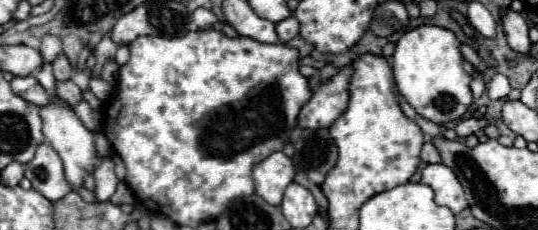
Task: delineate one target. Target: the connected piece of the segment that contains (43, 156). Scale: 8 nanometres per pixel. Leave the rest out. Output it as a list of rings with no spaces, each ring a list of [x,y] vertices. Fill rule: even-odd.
[[[49,144],[37,148],[35,158],[25,164],[25,176],[31,180],[31,186],[51,202],[57,202],[71,192],[63,176],[61,158]]]

